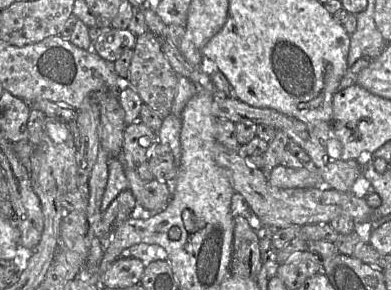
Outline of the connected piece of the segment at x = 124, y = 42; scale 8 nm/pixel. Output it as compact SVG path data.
M102 28L102 34L92 44L92 51L113 64L128 49L134 49L135 36L128 28Z

